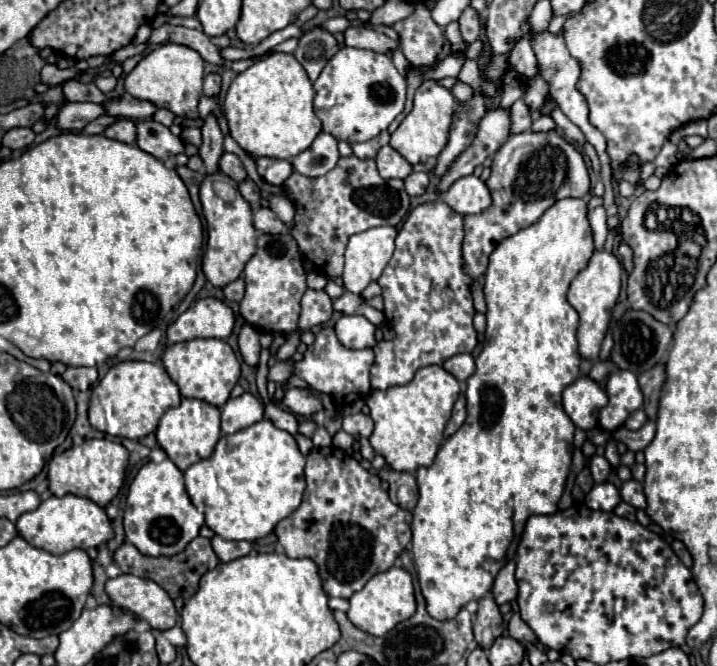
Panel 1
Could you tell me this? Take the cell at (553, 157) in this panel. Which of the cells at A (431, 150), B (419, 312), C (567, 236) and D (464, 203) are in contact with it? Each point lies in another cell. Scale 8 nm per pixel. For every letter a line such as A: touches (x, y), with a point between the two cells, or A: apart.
A: apart
B: touches (461, 251)
C: touches (525, 227)
D: touches (486, 207)

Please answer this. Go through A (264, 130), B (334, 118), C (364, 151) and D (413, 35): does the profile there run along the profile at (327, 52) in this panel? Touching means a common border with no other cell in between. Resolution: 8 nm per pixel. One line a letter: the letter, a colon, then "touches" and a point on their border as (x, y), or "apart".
A: touches (303, 68)
B: touches (326, 63)
C: apart
D: apart

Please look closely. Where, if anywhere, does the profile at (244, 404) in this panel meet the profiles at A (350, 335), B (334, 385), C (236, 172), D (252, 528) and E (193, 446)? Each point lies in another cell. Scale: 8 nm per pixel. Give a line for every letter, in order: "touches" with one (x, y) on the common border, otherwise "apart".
A: apart
B: apart
C: apart
D: touches (244, 427)
E: touches (220, 421)

